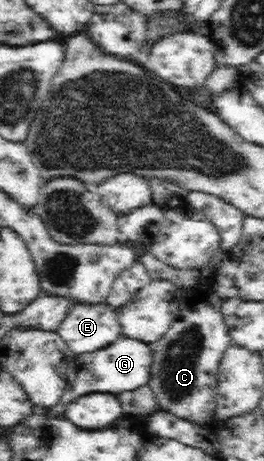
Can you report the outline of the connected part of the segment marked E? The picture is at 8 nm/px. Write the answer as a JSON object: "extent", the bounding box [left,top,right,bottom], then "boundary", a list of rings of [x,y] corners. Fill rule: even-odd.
{"extent":[56,303,121,353],"boundary":[[[106,303],[77,304],[56,331],[72,353],[91,353],[121,337],[118,309]]]}

